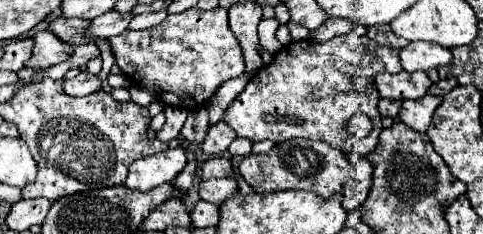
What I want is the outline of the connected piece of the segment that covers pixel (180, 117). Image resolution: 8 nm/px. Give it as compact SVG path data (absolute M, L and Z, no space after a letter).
M166 106L164 114L166 114L166 124L156 132L156 138L162 142L170 142L180 134L186 120L186 110L178 106Z

